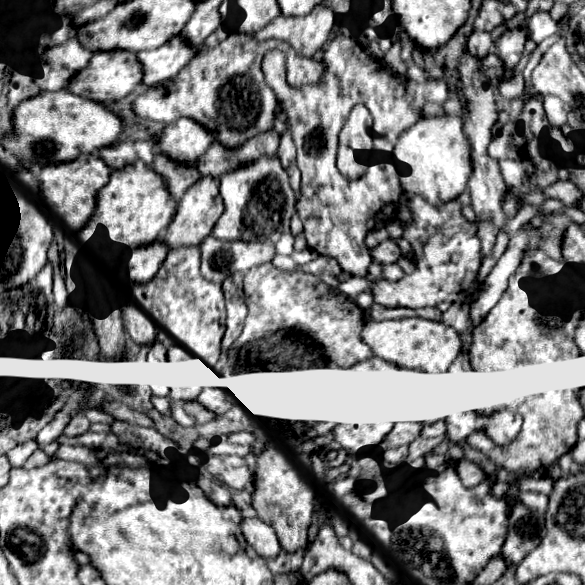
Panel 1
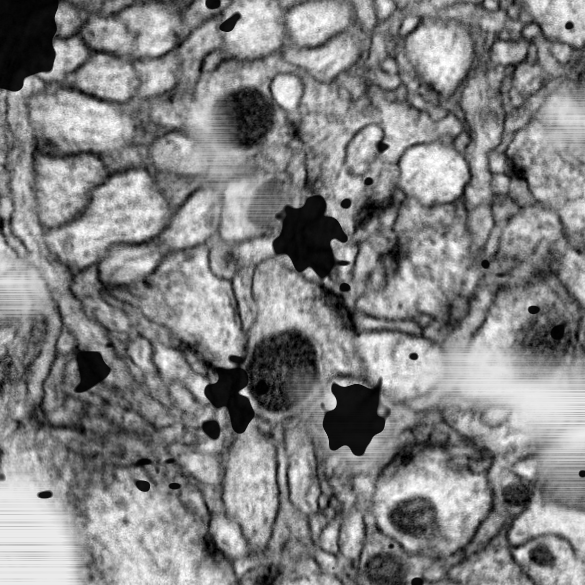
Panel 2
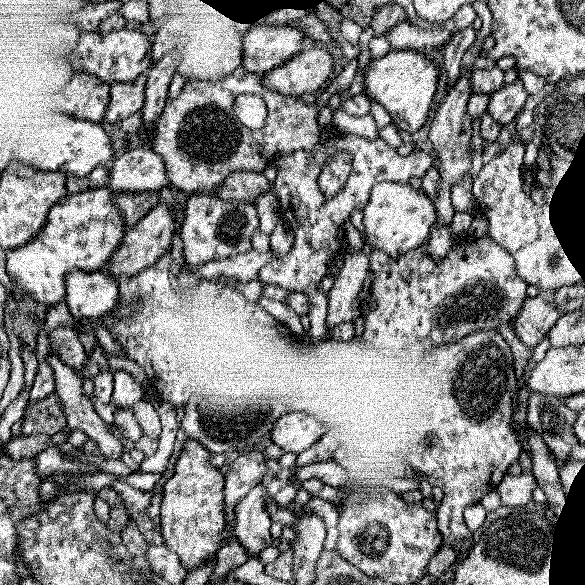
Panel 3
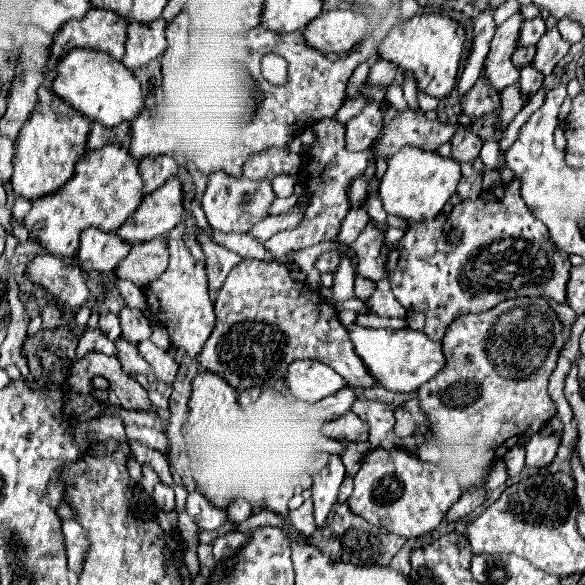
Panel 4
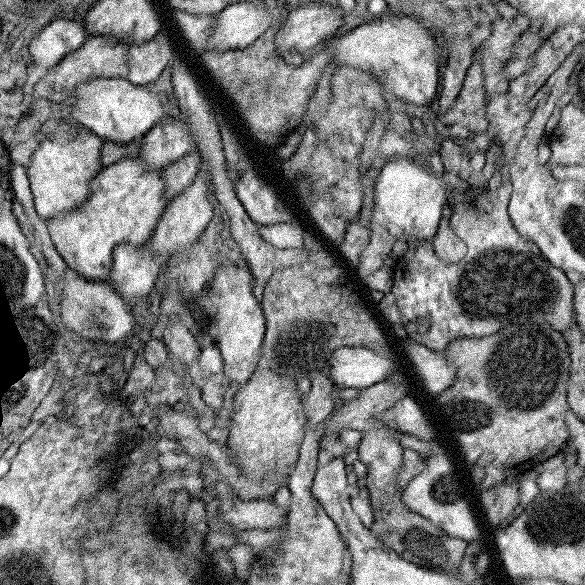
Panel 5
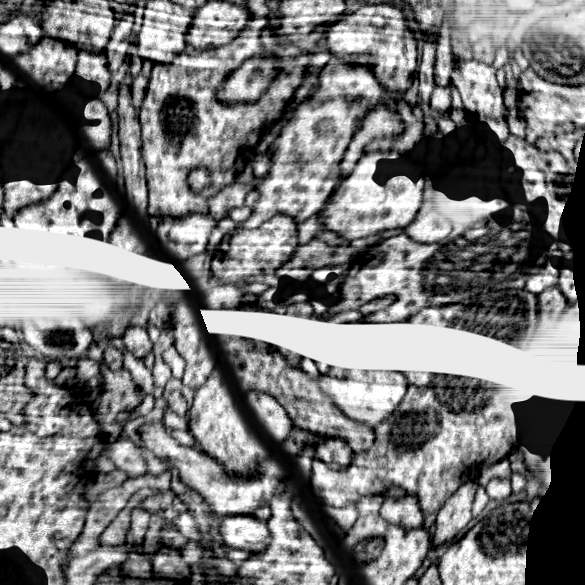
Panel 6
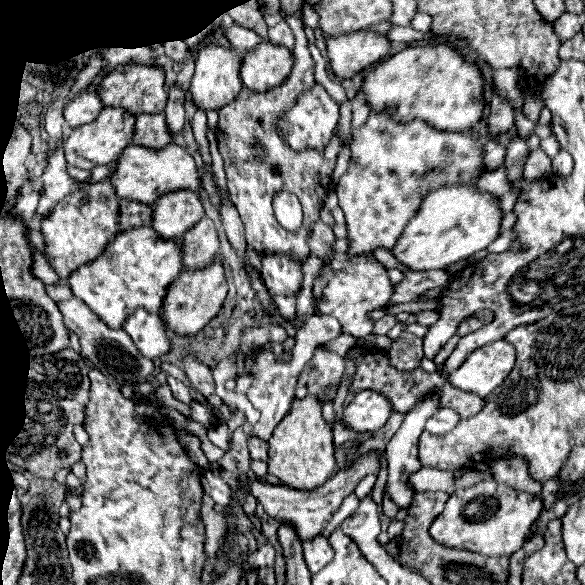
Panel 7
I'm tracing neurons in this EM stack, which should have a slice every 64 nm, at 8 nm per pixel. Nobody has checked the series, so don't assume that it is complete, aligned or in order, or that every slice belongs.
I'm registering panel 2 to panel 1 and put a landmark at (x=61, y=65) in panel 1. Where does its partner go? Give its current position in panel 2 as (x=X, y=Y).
(x=66, y=59)

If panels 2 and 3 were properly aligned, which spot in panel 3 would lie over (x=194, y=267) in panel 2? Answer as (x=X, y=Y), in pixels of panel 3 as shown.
(x=154, y=288)

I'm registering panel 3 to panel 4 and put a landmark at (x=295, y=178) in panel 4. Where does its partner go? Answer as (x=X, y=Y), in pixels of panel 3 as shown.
(x=277, y=209)

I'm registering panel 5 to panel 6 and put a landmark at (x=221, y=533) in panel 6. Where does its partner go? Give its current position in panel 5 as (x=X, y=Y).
(x=242, y=519)

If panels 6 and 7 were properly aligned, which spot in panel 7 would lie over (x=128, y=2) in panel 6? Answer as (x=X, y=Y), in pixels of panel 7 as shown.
(x=181, y=55)

